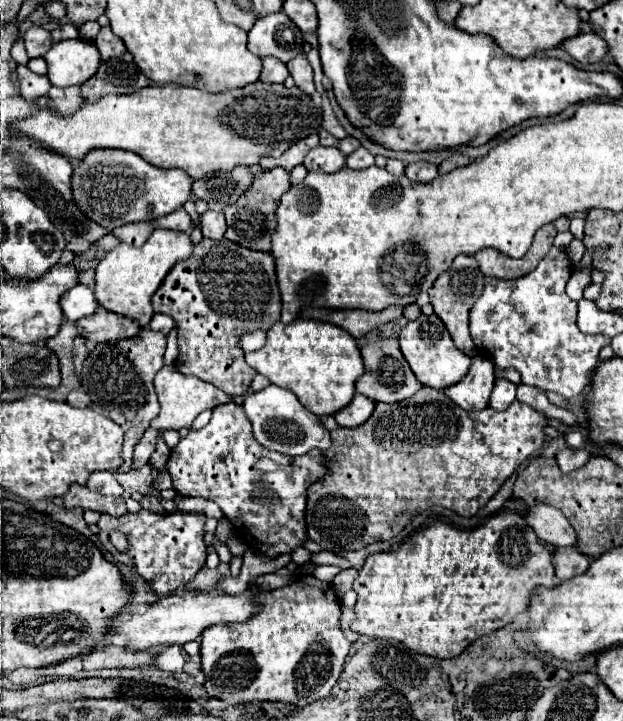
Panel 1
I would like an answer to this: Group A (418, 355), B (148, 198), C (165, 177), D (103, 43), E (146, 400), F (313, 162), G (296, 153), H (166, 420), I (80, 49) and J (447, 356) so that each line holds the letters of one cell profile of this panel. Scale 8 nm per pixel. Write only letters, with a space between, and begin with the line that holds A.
A J
B C
D
E
F
G
H
I

